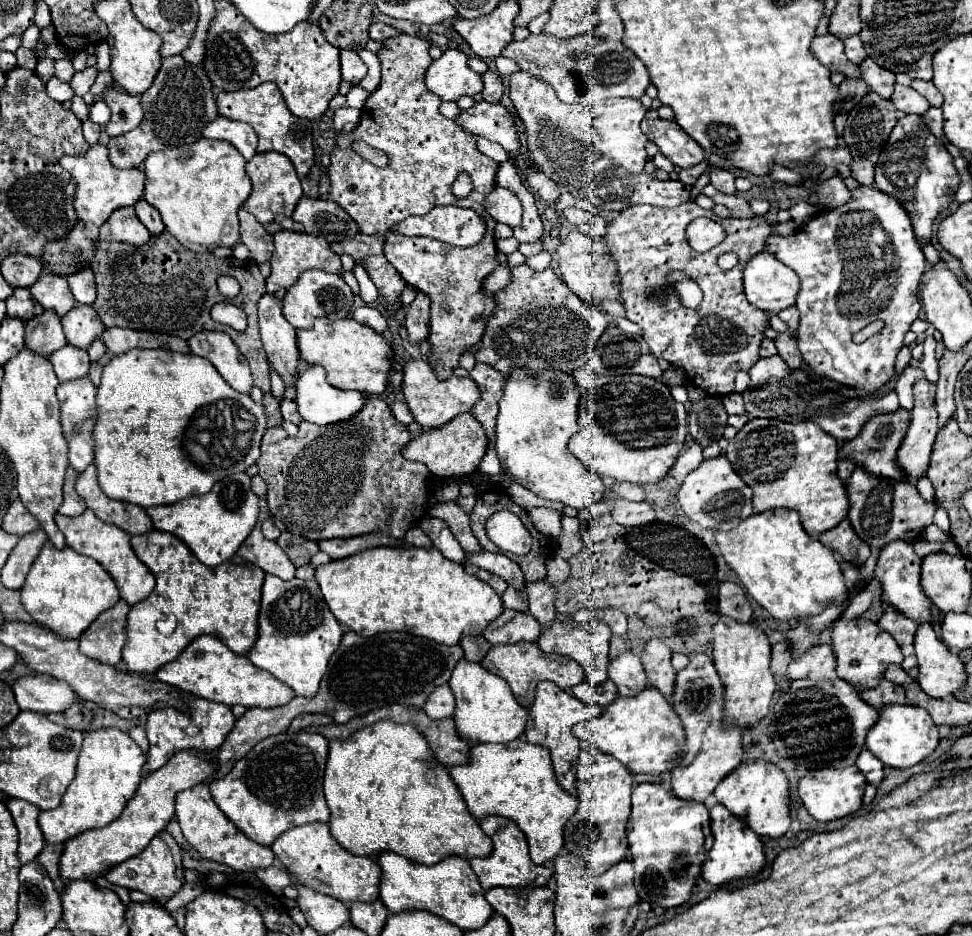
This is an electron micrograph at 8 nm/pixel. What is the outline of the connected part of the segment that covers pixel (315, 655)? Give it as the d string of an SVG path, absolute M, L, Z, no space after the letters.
M266 575L264 587L262 587L262 607L260 607L260 615L258 615L258 637L256 637L256 643L252 645L252 649L246 653L246 657L258 669L272 673L276 679L280 679L282 683L292 687L292 691L296 695L314 697L318 691L320 679L326 673L328 661L342 641L342 635L344 635L344 629L340 627L336 617L330 613L324 597L320 593L320 585L314 579L302 581L302 579L294 577L290 581L282 581L274 575Z

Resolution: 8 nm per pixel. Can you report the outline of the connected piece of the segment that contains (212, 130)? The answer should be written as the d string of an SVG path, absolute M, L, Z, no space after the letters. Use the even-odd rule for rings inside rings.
M218 115L210 125L206 125L206 129L202 131L202 137L222 139L222 141L232 143L244 155L246 161L250 161L256 153L258 137L256 137L254 129L242 121L232 121L232 119Z

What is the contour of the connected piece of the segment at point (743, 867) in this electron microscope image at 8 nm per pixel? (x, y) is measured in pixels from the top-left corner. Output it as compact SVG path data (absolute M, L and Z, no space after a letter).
M714 805L710 809L710 825L714 835L714 845L708 851L706 861L702 863L702 877L710 885L724 885L738 877L750 877L762 869L764 865L762 841L756 833L752 833L750 827L746 827L742 819L734 817L724 805Z

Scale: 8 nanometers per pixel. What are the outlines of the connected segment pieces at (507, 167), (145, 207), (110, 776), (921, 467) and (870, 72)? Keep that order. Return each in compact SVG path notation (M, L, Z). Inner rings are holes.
M509 161L499 163L496 173L496 184L511 190L511 176L518 176L514 164Z
M140 199L140 201L134 205L134 209L136 209L138 219L146 225L146 229L148 229L152 235L158 235L158 233L164 231L160 213L158 213L158 209L154 209L150 203L146 203L144 199Z
M96 729L86 733L78 757L76 777L68 785L62 803L52 811L40 813L38 817L44 839L48 843L66 843L82 831L98 829L114 821L122 813L124 805L134 797L142 781L144 763L146 755L128 733L120 729Z
M918 379L912 385L914 407L910 429L898 449L898 465L908 477L922 477L926 473L930 451L938 433L938 411L934 407L936 385Z
M872 59L862 61L858 67L862 73L862 79L870 85L872 91L882 93L882 97L886 97L886 99L892 95L892 91L894 91L894 73L892 71L878 67Z

